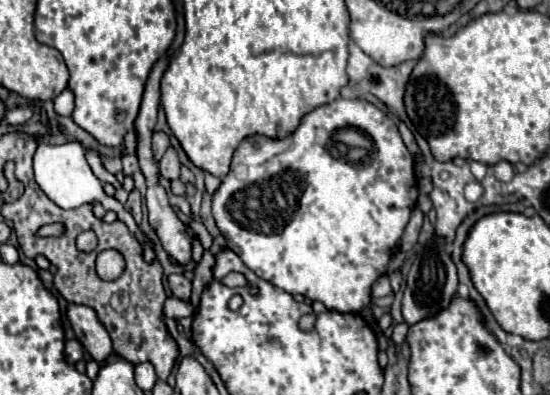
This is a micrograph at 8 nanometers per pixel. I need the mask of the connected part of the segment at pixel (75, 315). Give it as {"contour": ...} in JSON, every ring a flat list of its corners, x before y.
{"contour":[[69,303,67,319,71,321,77,341,87,349,87,353,97,363,101,363,101,359,105,359,105,355,109,355,109,351,113,351,111,339,109,339,105,327,101,327,101,323,97,323,97,315,93,315,91,307]]}

